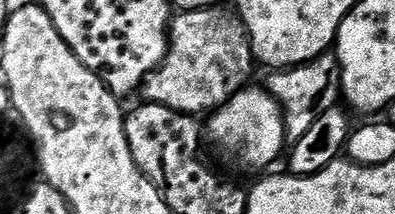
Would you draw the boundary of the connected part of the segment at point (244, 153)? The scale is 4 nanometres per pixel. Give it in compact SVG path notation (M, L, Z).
M247 86L237 92L223 107L207 120L207 136L214 140L233 160L245 168L265 168L282 159L287 148L285 139L285 115L277 100L264 87Z

